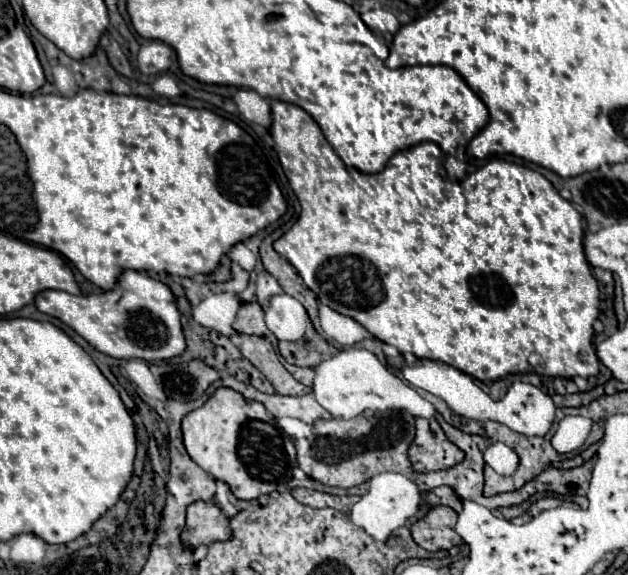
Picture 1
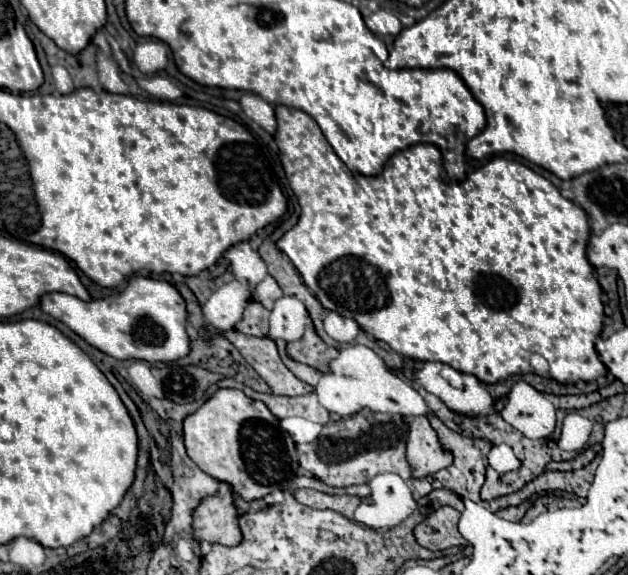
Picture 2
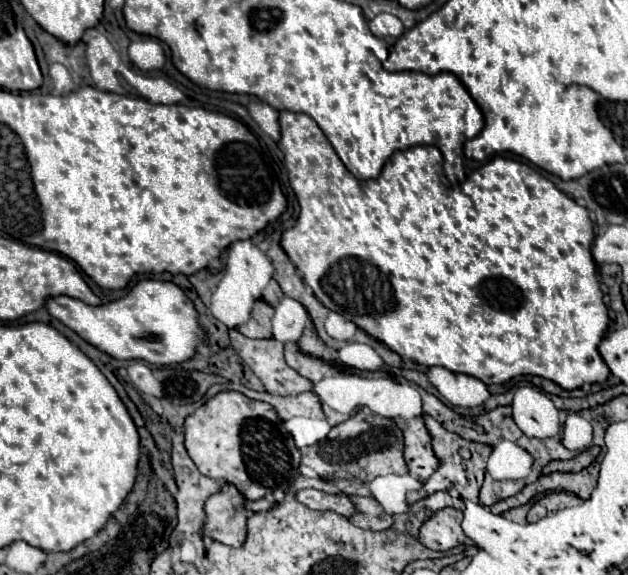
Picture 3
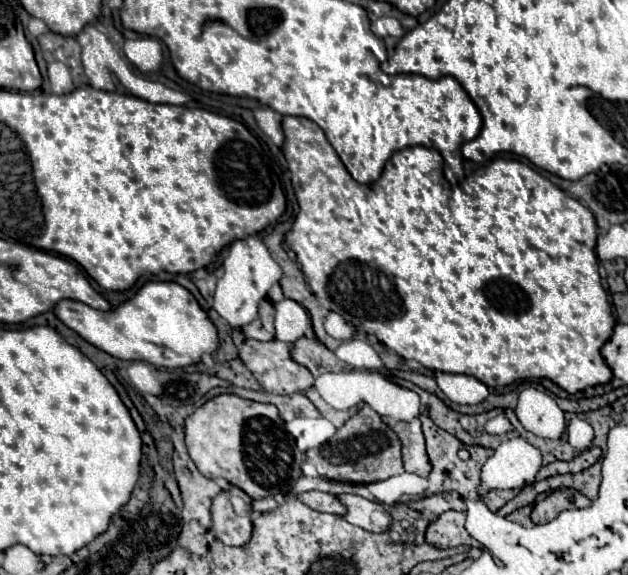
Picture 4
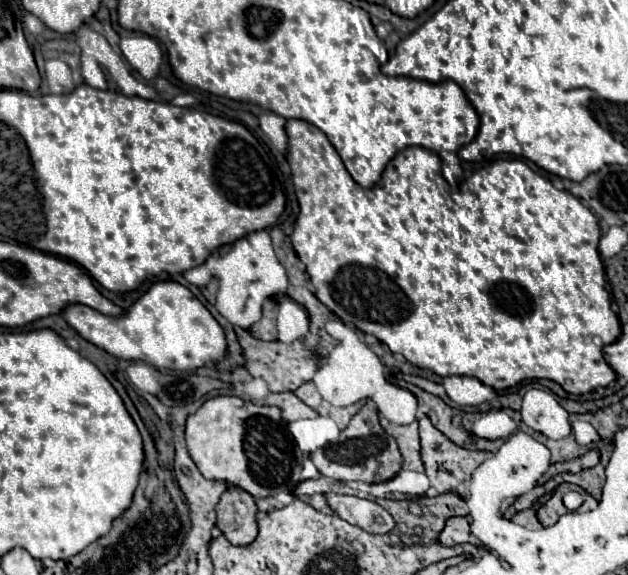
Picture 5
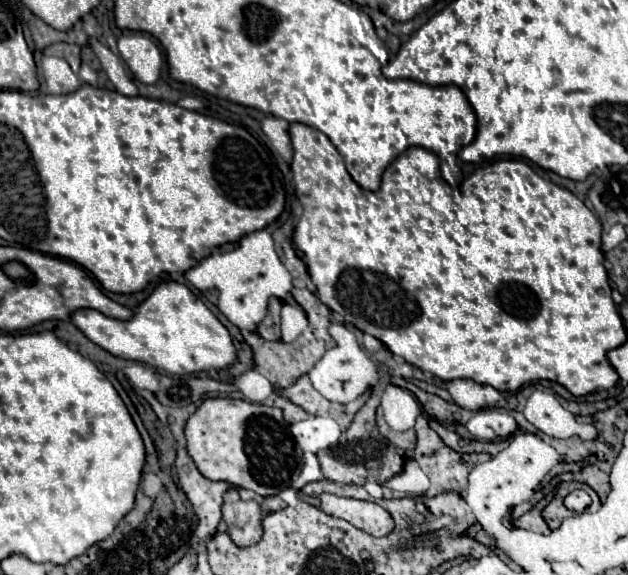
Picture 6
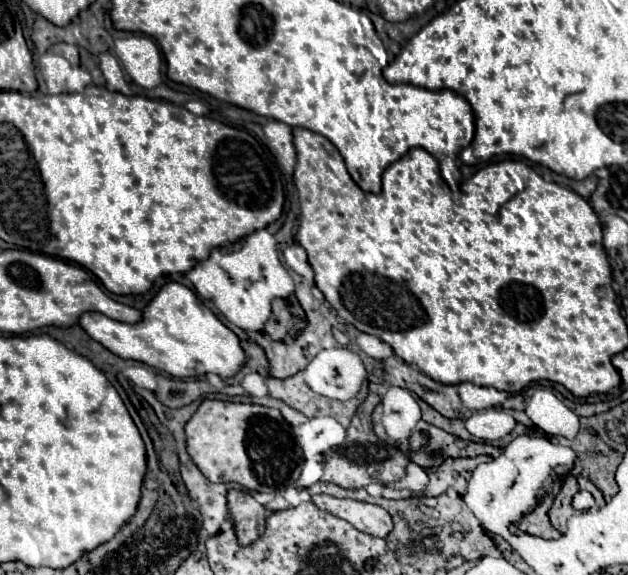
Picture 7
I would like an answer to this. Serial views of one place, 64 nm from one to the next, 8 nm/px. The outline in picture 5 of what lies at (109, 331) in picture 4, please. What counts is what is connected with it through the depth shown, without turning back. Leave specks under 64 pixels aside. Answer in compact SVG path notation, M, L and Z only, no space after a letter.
M158 282L154 284L124 316L106 316L82 304L64 308L66 322L88 342L122 360L142 360L158 370L196 370L208 362L218 362L228 354L226 336L208 308L182 284Z

